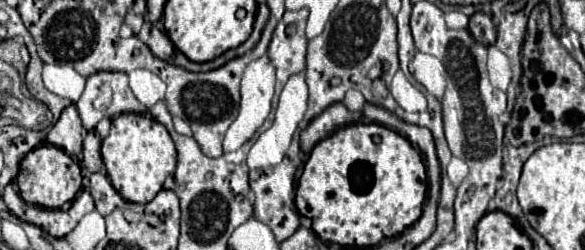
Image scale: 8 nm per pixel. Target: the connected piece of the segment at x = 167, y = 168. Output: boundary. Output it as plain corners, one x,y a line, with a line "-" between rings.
138,113
116,115
112,119
110,135
102,139
100,153
102,153
102,161
104,161
110,183
114,185
114,189
126,201
132,201
132,203
148,203
148,201
152,201
156,197
156,193
162,189
164,179
168,175
172,175
174,169
176,169
176,147
174,147
172,137
168,135
168,131
166,131
166,127
162,123
158,123
156,119
152,119
148,115
138,115

